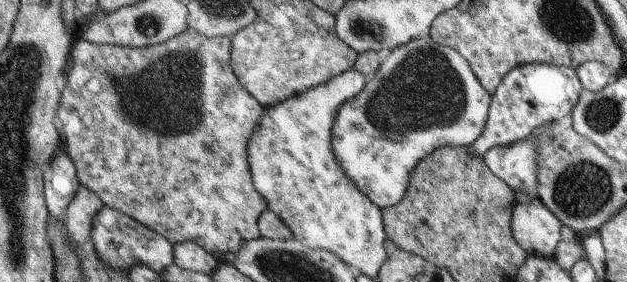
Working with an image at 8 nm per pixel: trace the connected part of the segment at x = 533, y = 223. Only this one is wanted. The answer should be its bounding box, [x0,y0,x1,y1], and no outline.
[511,201,564,255]

